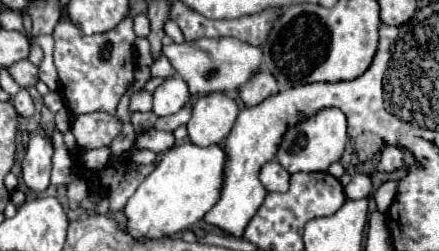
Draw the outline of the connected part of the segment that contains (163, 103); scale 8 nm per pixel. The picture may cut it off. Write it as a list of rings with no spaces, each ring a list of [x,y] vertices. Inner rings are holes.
[[[168,77],[156,91],[154,91],[154,113],[158,117],[178,113],[186,103],[192,101],[188,85],[180,77]]]

